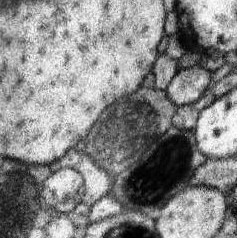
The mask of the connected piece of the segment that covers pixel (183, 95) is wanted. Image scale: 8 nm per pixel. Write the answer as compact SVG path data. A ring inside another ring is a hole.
M195 65L189 68L181 68L167 86L168 98L178 107L195 103L201 94L212 83L213 73Z

